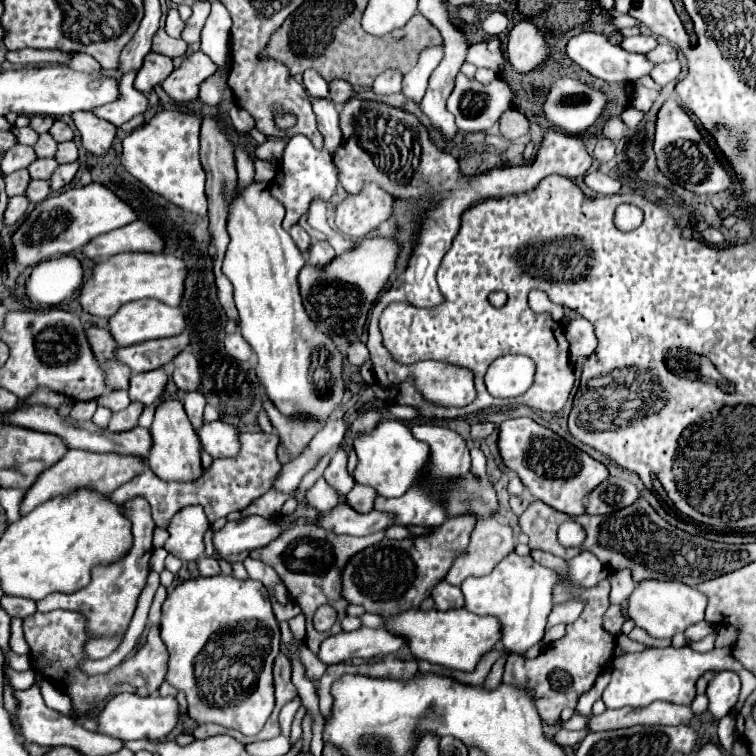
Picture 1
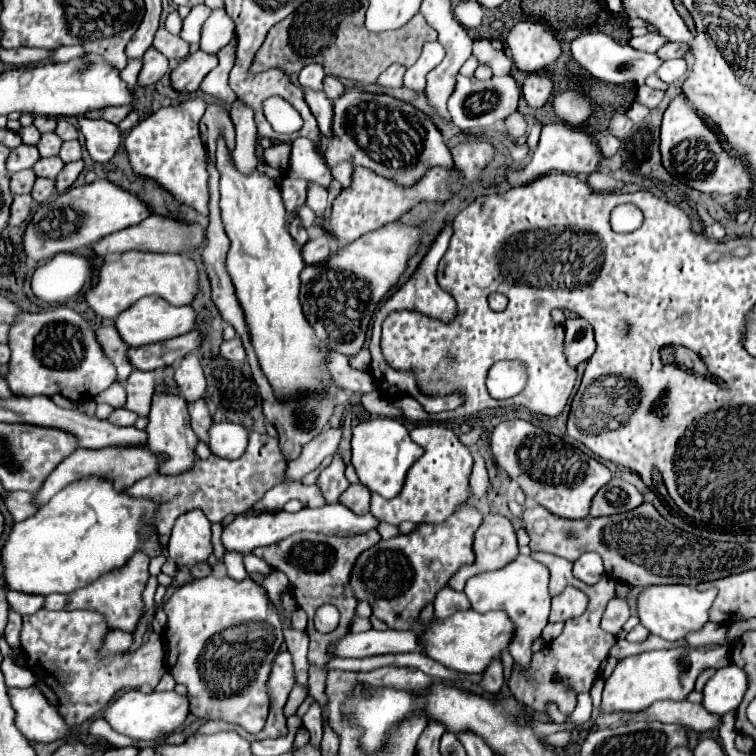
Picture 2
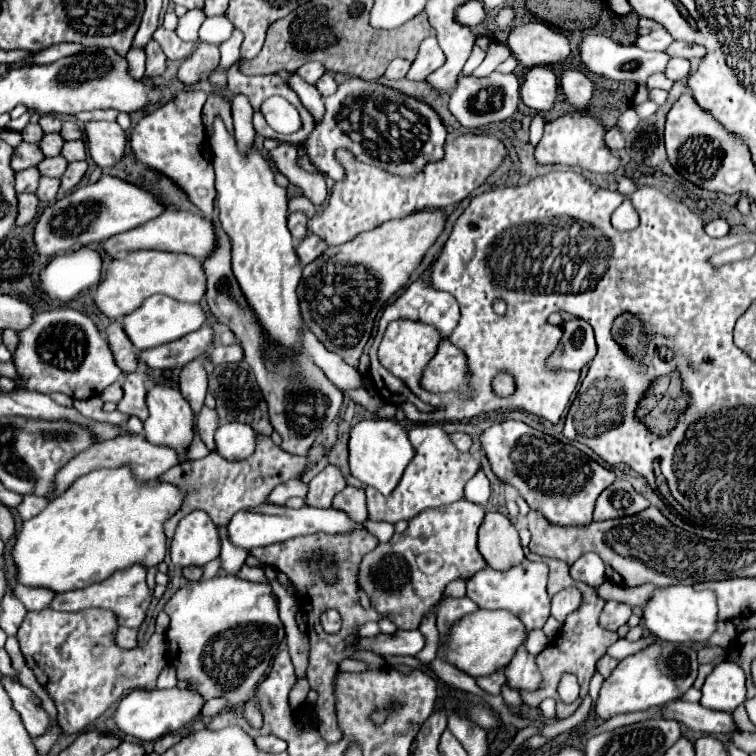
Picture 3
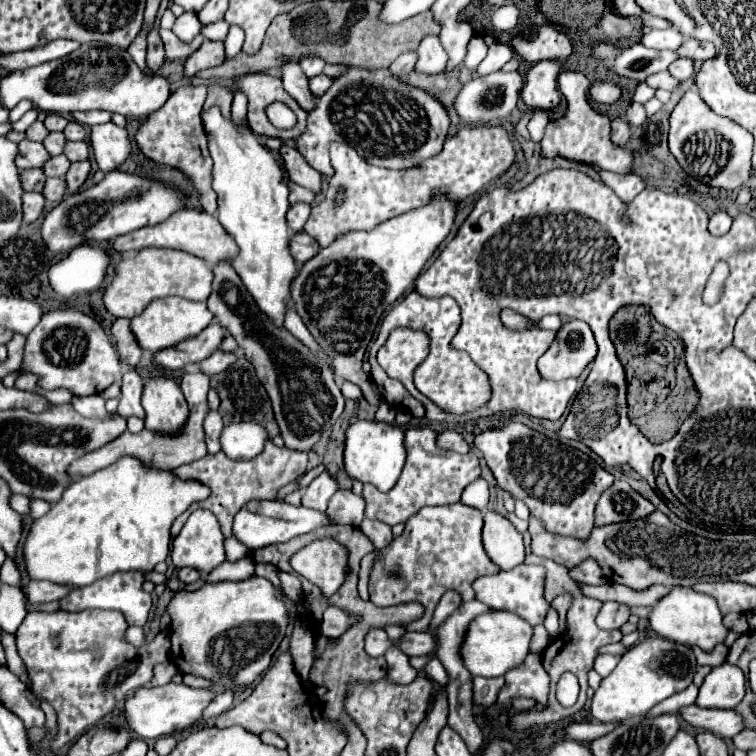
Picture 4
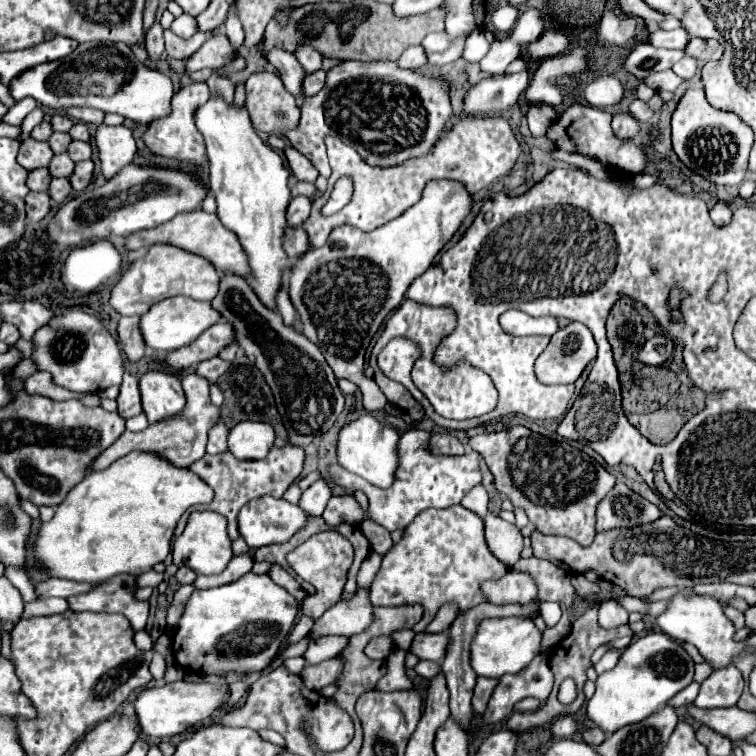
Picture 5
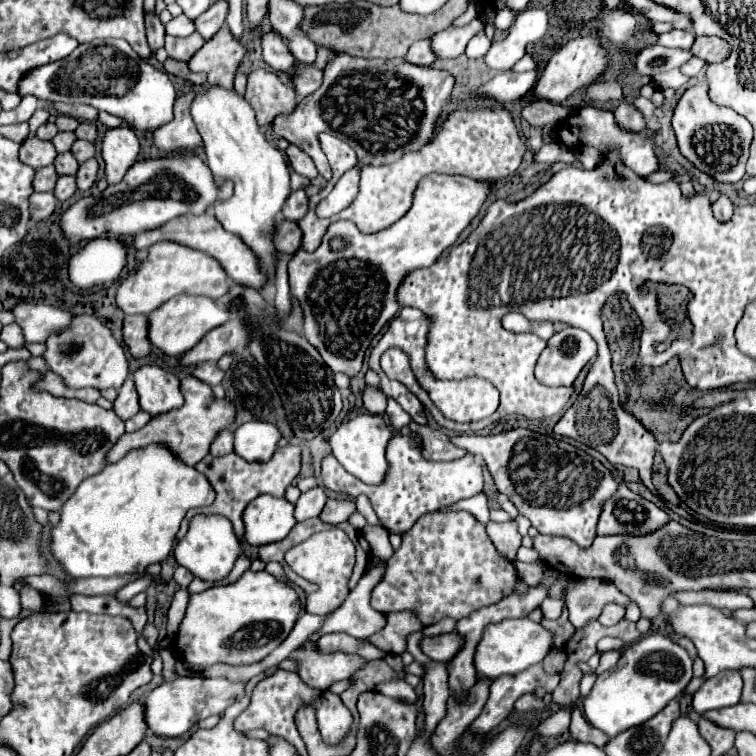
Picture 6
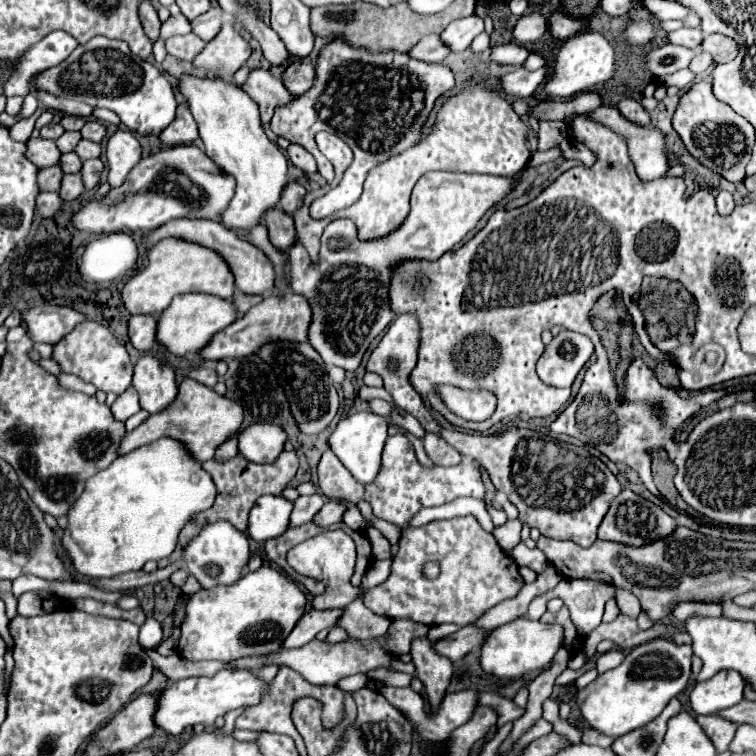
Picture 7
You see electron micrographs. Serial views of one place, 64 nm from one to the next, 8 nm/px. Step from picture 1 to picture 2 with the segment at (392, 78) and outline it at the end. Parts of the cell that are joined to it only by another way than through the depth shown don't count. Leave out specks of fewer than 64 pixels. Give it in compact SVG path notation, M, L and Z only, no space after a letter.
M390 66L384 74L380 74L380 78L378 78L378 84L380 86L384 86L384 88L398 88L398 86L402 86L402 76L404 76L404 72L406 72L406 68L404 66Z

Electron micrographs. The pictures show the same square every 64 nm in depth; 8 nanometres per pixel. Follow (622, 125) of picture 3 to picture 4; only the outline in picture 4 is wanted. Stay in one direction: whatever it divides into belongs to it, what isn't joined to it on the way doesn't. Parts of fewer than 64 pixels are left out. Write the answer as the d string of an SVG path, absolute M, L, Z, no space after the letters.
M632 102L632 104L630 104L630 108L628 108L628 110L626 110L626 114L624 114L624 120L626 120L626 122L632 126L632 128L640 126L640 124L646 120L644 106L642 106L642 104Z

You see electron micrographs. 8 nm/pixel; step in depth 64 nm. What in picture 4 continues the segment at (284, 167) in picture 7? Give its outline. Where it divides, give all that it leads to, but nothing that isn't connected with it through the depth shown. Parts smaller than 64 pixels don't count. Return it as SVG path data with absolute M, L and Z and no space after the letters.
M218 108L204 110L202 122L214 160L212 186L218 194L218 220L238 246L232 266L258 308L274 326L284 328L284 316L292 302L290 286L298 276L298 266L288 250L292 232L288 232L286 212L290 202L288 186L282 184L282 166L270 150L258 144L248 128L238 128L232 120L224 120Z

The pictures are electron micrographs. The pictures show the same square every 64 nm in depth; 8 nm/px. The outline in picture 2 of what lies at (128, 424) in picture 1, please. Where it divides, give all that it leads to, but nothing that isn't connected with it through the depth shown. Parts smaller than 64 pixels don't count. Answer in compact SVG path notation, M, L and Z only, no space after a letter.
M118 408L118 410L114 410L114 412L110 414L108 422L110 422L110 424L116 424L116 426L134 426L136 418L138 418L136 412L126 410L126 408Z

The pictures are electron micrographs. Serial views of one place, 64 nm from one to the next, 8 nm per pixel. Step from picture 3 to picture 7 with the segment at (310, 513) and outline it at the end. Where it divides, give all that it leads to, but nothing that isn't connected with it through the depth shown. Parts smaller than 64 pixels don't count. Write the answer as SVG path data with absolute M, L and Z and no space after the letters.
M260 496L248 516L248 536L256 542L268 542L282 536L290 524L292 502L284 496Z

